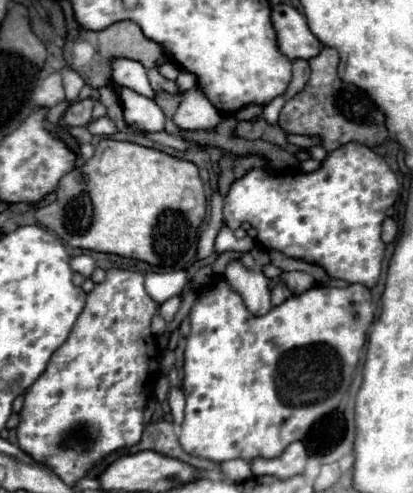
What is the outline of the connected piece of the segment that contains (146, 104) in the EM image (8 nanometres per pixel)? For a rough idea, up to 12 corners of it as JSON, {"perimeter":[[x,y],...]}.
{"perimeter":[[116,87],[136,131],[162,131],[164,113],[148,97]]}

